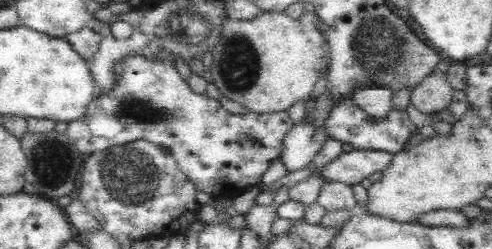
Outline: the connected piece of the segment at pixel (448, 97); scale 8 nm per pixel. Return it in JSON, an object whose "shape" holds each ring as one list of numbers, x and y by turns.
{"shape":[[436,71,422,79,411,90,411,103,422,113,431,114,448,109,452,101,452,85,447,81,447,75]]}

